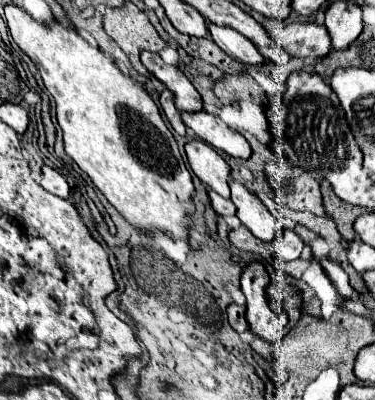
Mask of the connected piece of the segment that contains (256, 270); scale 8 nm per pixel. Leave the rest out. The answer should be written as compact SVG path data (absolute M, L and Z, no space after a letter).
M251 261L243 267L241 273L241 289L247 299L247 321L249 331L265 341L279 343L279 337L285 335L287 315L283 311L275 311L273 303L267 297L269 275L261 261Z

